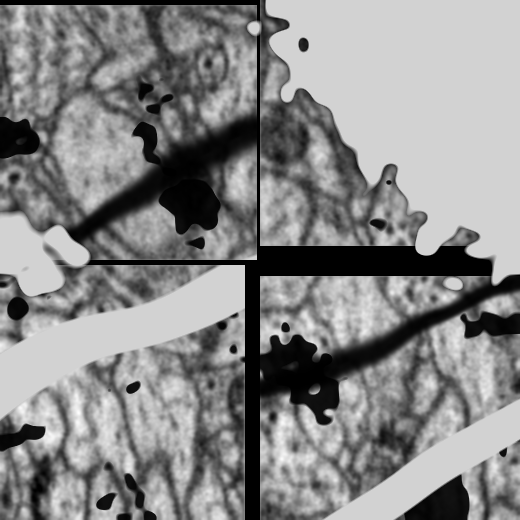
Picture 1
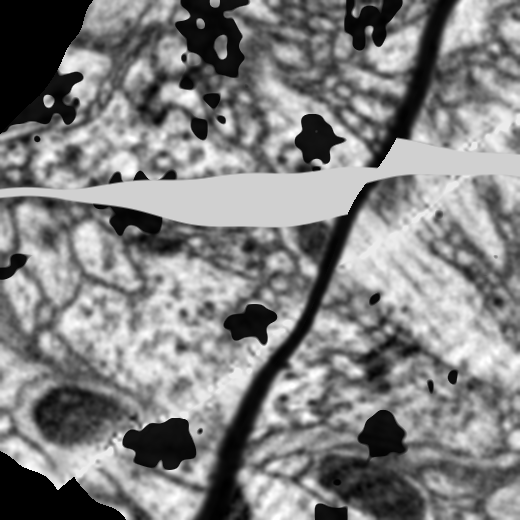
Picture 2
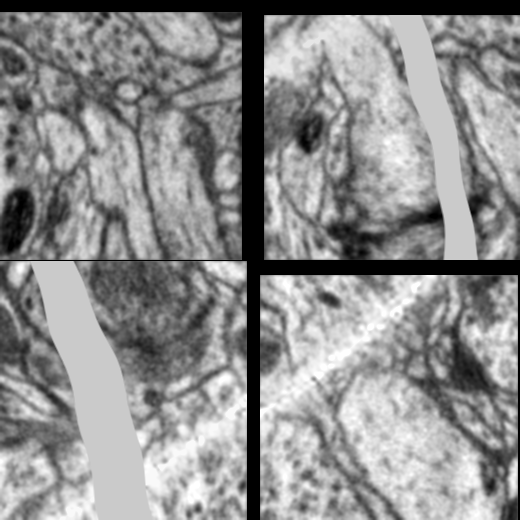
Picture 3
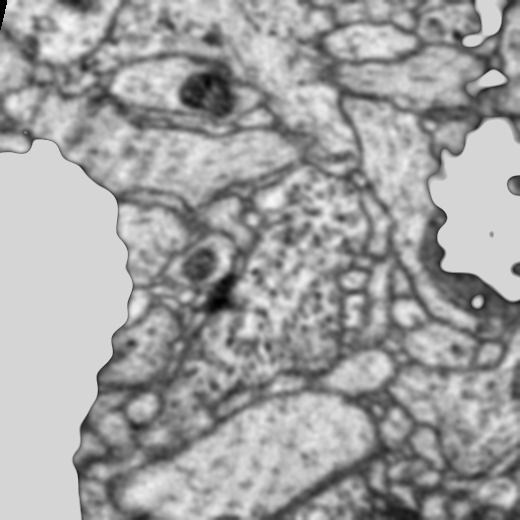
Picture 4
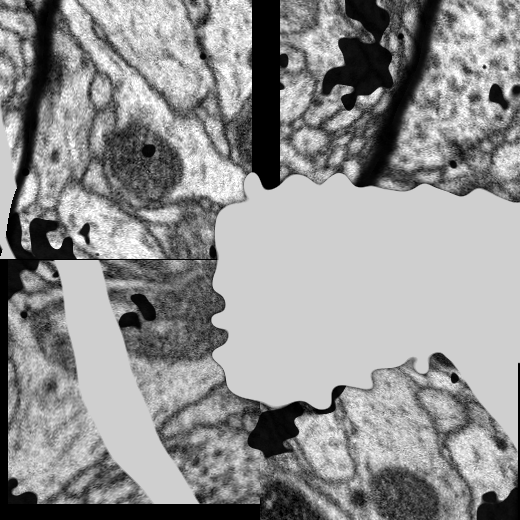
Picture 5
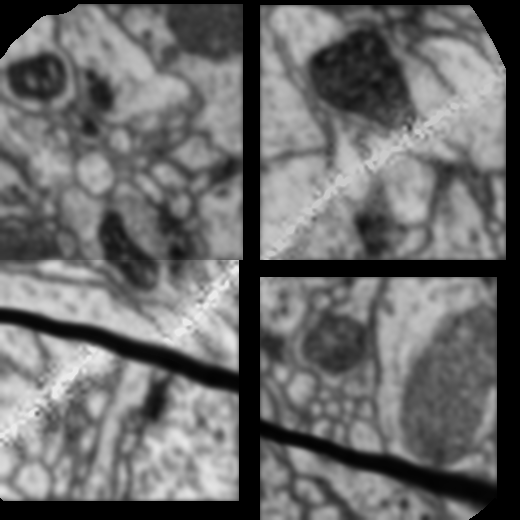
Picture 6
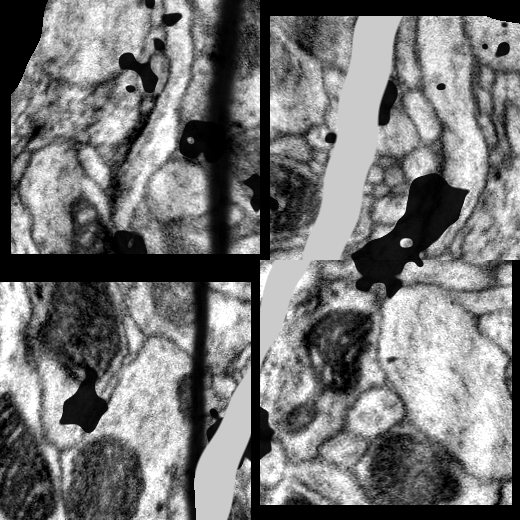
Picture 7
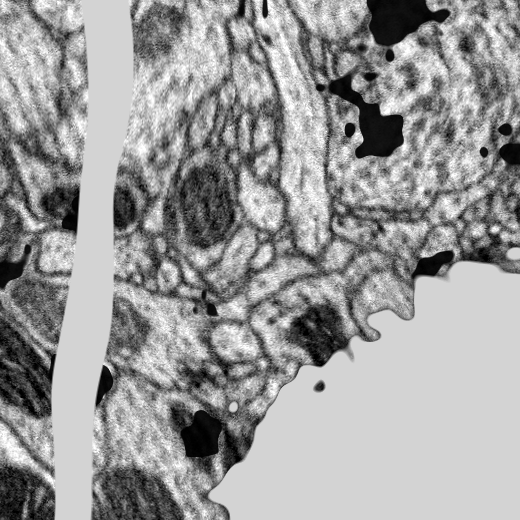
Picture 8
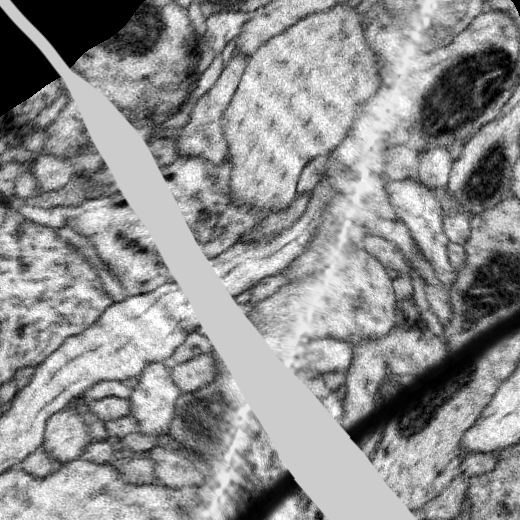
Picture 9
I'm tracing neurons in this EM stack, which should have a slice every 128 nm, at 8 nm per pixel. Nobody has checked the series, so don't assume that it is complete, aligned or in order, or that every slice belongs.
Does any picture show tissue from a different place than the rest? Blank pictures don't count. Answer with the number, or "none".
2

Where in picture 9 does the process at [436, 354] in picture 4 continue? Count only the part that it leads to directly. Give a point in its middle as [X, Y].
[66, 437]

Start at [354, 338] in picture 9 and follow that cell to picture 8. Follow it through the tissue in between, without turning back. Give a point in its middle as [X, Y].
[233, 343]

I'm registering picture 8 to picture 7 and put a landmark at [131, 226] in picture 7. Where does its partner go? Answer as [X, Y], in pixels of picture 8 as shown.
[13, 303]

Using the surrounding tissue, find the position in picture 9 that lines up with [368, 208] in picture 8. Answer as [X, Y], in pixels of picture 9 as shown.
[95, 273]

